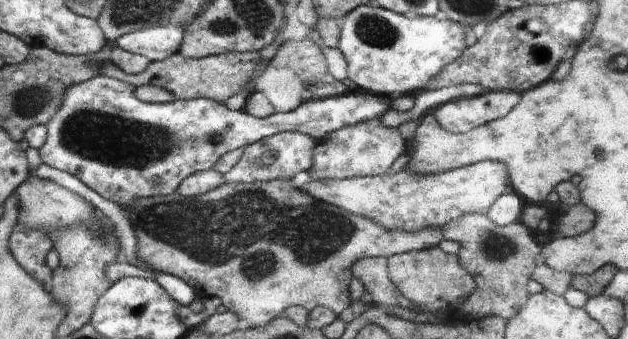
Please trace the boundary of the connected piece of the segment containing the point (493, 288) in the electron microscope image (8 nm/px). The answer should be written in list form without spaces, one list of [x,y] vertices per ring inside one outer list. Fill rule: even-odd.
[[[486,213],[466,214],[459,220],[449,221],[441,227],[443,239],[450,239],[460,245],[458,257],[460,265],[465,266],[468,273],[476,279],[478,290],[471,293],[464,302],[459,305],[457,316],[459,319],[476,319],[486,315],[500,316],[509,320],[514,317],[526,304],[530,297],[526,284],[533,277],[536,256],[541,253],[541,244],[536,240],[536,233],[521,220],[510,225],[499,226],[493,224]]]

